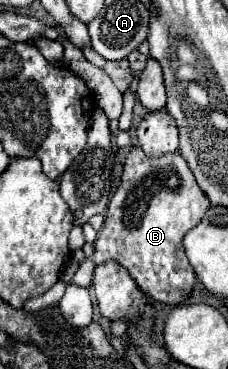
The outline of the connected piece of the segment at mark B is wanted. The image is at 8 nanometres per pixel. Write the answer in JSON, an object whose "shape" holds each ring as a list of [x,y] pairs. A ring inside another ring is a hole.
{"shape":[[[138,145],[132,147],[124,161],[122,185],[118,187],[106,209],[106,221],[102,231],[98,233],[94,255],[79,265],[70,283],[58,280],[44,295],[29,299],[23,309],[39,312],[53,308],[70,284],[89,288],[95,267],[102,265],[104,261],[116,261],[118,265],[126,267],[130,275],[136,279],[138,287],[148,297],[160,303],[178,305],[186,301],[196,285],[196,273],[188,263],[182,239],[186,231],[200,223],[208,207],[208,197],[198,187],[192,171],[188,169],[180,153],[170,153],[154,159],[144,155],[144,151]]]}

